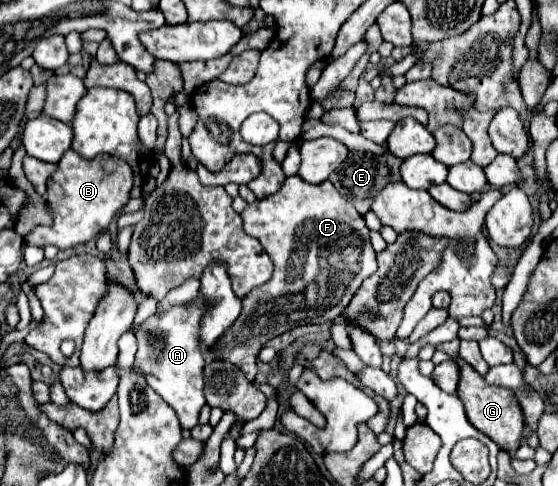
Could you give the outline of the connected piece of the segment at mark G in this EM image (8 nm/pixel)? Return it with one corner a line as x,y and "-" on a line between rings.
458,339
448,341
448,343
440,343
438,349
446,351
456,361
456,365
460,369
460,381
458,381
456,395
460,397
460,401
462,401
466,413
468,413
468,421
472,421
472,425
476,425
476,429
480,429
480,433
488,435
500,449
504,449
508,453
514,453
520,447
524,417
522,417
520,405
516,403
516,397
512,395
512,391
508,391
504,387
488,385
480,373
476,373
466,361
460,361
460,357
456,357

